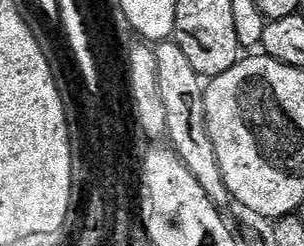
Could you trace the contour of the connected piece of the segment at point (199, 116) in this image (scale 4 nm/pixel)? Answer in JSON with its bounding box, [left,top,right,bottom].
[155,40,231,207]

